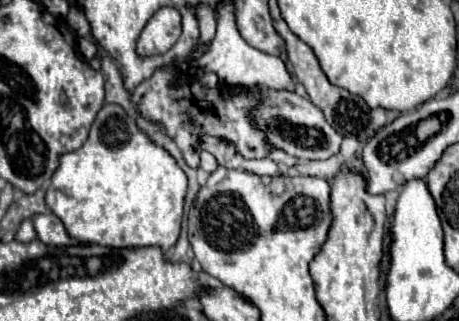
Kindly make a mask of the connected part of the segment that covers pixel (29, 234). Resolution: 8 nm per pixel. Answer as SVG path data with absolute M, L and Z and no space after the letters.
M26 218L22 224L20 224L20 230L18 230L18 236L16 240L22 240L22 242L30 242L36 238L36 230L34 230L34 222L32 218Z

